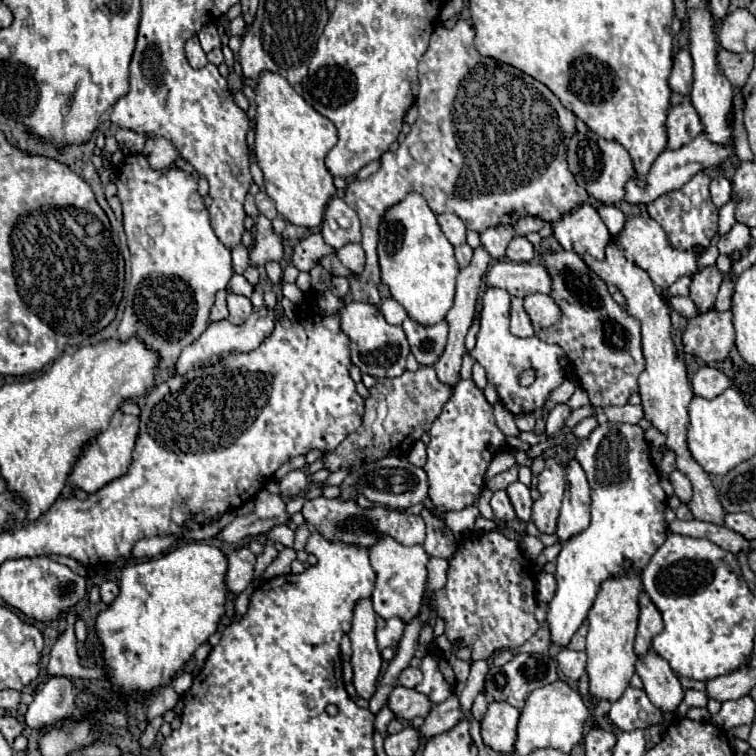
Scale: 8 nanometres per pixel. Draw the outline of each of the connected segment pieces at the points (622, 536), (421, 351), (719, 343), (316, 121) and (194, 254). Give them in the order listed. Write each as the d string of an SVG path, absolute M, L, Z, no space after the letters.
M604 423L596 431L590 433L588 439L578 443L576 459L580 459L580 465L584 467L588 475L588 483L592 489L592 519L590 527L584 529L578 535L572 535L568 541L562 543L562 551L558 555L558 567L556 567L556 595L550 601L548 609L548 625L552 633L552 641L560 647L566 647L572 639L572 635L578 631L582 621L586 619L600 583L612 575L626 573L622 563L624 559L634 561L636 569L642 571L648 563L648 559L654 555L656 547L664 543L668 527L664 523L664 509L666 509L666 495L660 487L660 475L656 465L652 463L650 445L644 439L644 429L640 425L630 423Z
M406 319L402 323L402 329L408 337L410 349L414 357L418 359L420 365L434 365L436 359L440 357L440 351L444 351L444 343L448 339L448 325L444 321L432 325L432 327L422 327L412 319Z
M710 309L706 313L702 313L700 317L688 319L686 323L686 331L682 333L682 351L686 355L696 355L700 359L704 359L706 363L720 363L728 357L730 349L734 347L734 327L732 327L732 311L716 311Z
M262 71L256 81L256 159L264 175L264 189L274 199L278 213L302 227L318 227L328 199L336 193L324 157L336 145L336 127L320 115L278 73Z
M132 153L118 167L116 187L132 255L132 277L118 339L132 335L144 339L160 355L160 369L172 369L176 355L208 325L212 299L232 277L230 251L210 227L196 179L182 167L154 169L144 155Z

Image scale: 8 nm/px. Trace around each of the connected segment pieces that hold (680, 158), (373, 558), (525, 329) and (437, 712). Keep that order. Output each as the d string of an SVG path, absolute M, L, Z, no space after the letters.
M700 133L696 139L692 139L690 143L682 145L680 149L676 151L670 151L666 149L652 165L648 177L646 177L646 187L638 187L636 185L636 179L630 179L626 183L626 201L628 203L652 203L654 199L658 199L660 195L664 193L670 193L670 191L676 191L680 189L686 181L690 181L698 171L704 171L706 167L714 167L714 165L720 165L724 163L728 157L734 155L734 143L732 145L716 145L712 143L706 133Z
M392 537L380 539L380 543L376 543L370 549L370 563L376 571L376 587L372 591L372 603L380 617L384 617L384 619L398 617L404 623L408 623L410 619L414 619L418 615L422 595L426 593L428 561L430 561L430 557L422 545L406 547L406 545L400 545L398 541L394 541Z
M512 297L512 313L510 313L510 331L516 337L532 337L534 329L528 313L524 311L524 299Z
M452 693L444 703L432 707L430 715L424 719L424 725L418 731L424 737L434 737L452 729L462 717L464 717L464 711L460 707L460 697Z

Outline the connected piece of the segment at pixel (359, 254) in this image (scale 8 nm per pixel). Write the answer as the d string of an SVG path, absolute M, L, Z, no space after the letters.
M346 243L336 251L336 257L342 261L344 267L348 267L352 273L360 273L364 269L364 249L358 243Z

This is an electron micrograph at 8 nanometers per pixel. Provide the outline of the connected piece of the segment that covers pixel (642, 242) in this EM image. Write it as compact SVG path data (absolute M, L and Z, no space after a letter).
M628 217L624 231L620 235L616 235L614 241L624 249L628 259L632 259L644 271L650 273L656 289L668 289L682 275L692 277L698 269L698 257L706 251L706 247L692 247L686 251L674 249L668 241L666 231L652 217Z

